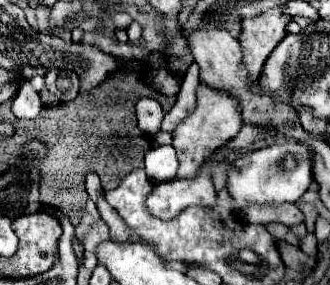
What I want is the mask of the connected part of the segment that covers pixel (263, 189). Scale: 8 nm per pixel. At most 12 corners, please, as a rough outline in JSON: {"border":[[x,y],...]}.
{"border":[[288,140],[244,154],[228,192],[246,204],[296,202],[314,182],[312,148]]}

